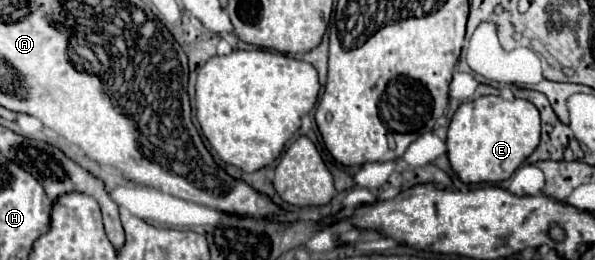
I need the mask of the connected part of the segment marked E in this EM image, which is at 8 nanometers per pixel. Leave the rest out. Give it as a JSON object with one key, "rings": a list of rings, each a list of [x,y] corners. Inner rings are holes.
{"rings":[[[481,96],[461,104],[453,114],[447,132],[447,156],[465,184],[503,182],[531,156],[539,144],[539,134],[539,110],[529,100]]]}

